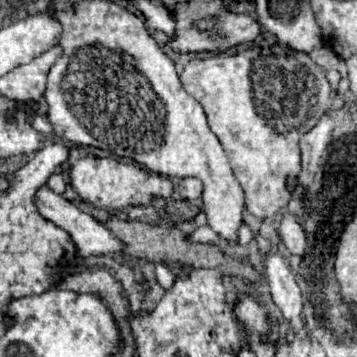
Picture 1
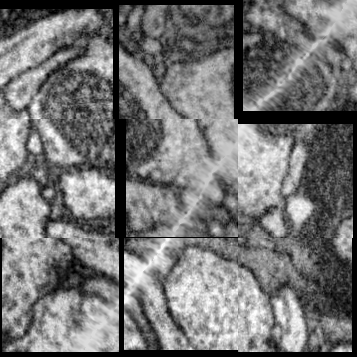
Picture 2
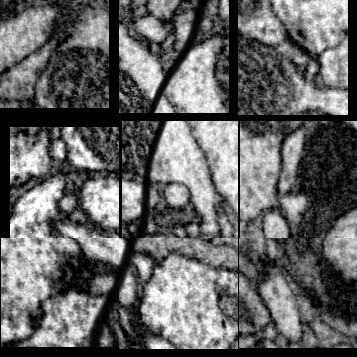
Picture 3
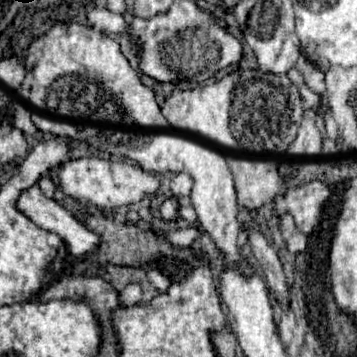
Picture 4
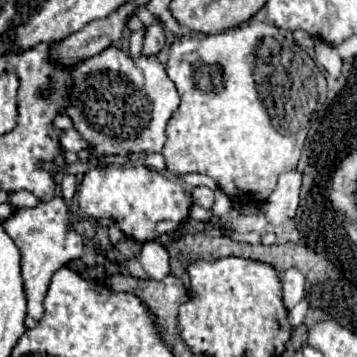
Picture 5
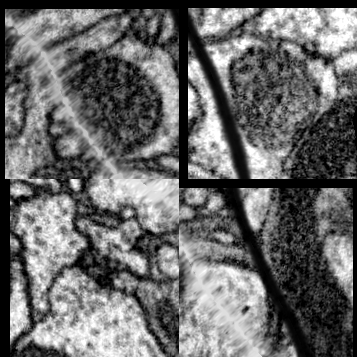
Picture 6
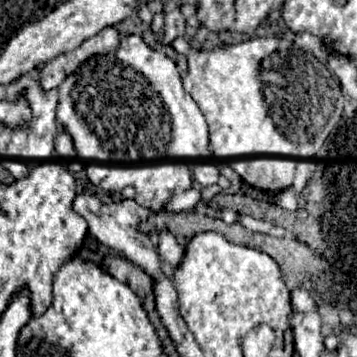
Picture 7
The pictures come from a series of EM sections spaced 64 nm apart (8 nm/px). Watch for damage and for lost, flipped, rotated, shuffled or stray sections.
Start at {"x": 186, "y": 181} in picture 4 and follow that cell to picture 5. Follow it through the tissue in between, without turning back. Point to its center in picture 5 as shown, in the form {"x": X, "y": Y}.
{"x": 203, "y": 197}

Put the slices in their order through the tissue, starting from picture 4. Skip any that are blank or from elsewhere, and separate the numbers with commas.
4, 1, 3, 2, 7, 6, 5

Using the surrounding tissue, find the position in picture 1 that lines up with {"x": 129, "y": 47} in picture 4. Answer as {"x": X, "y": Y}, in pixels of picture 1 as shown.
{"x": 150, "y": 24}

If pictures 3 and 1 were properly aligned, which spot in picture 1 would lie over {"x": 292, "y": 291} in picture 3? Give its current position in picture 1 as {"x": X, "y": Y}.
{"x": 305, "y": 299}

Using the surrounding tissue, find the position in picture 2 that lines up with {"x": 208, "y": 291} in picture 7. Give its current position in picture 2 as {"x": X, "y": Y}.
{"x": 202, "y": 300}

